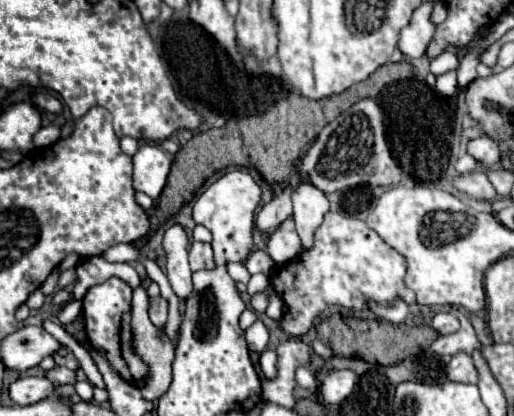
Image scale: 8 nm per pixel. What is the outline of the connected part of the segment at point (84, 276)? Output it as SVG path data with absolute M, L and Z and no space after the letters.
M86 257L76 265L76 281L74 281L74 299L82 299L84 293L108 277L120 277L132 289L140 285L138 273L132 269L130 263L108 263L102 257Z

